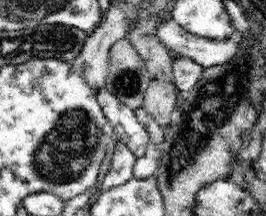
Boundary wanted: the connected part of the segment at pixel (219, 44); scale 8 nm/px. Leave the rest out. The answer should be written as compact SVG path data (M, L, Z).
M174 19L162 22L156 28L156 35L175 57L191 57L204 69L230 62L237 53L241 39L237 35L224 40L202 38L185 31Z

